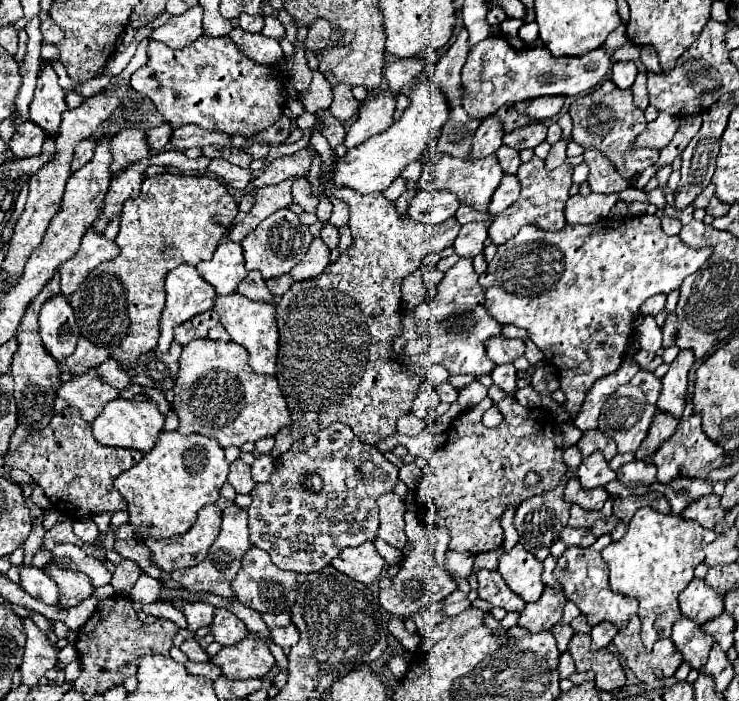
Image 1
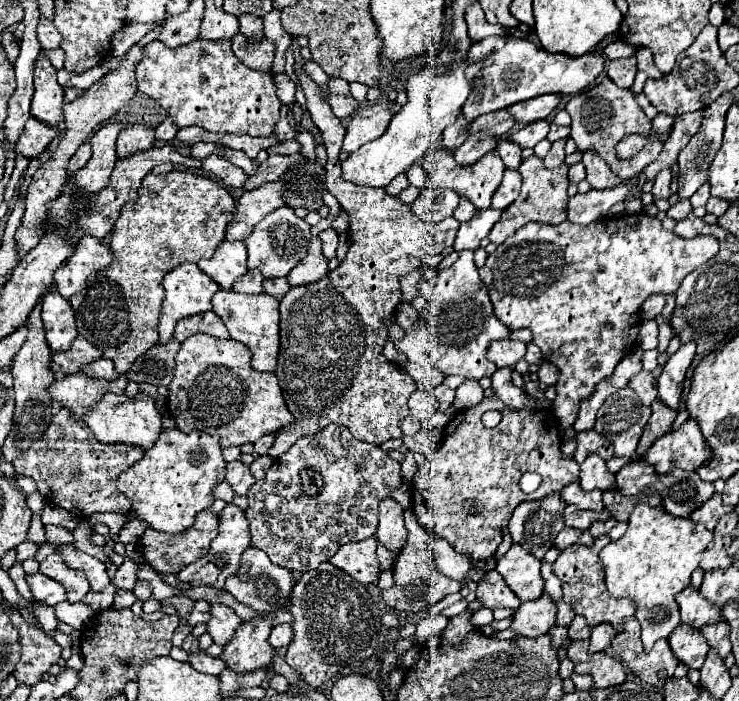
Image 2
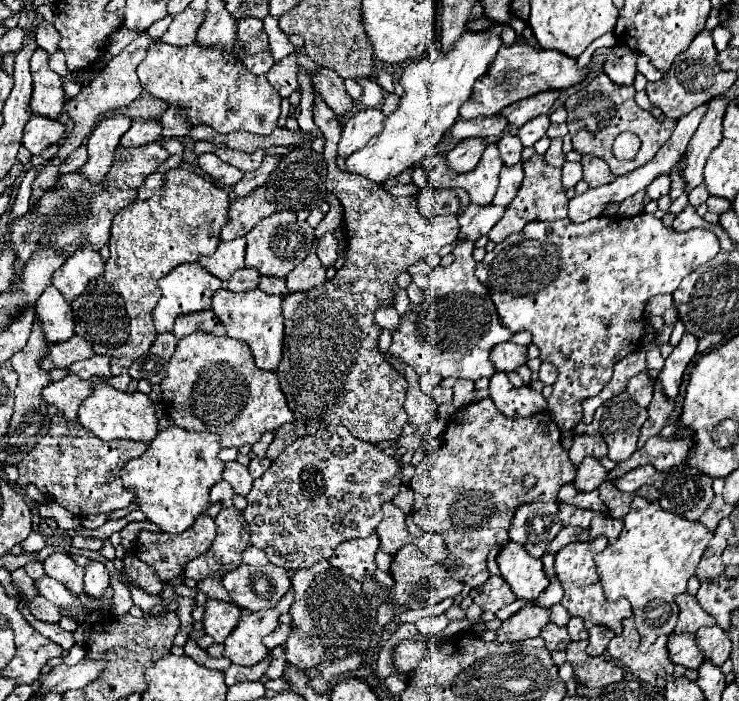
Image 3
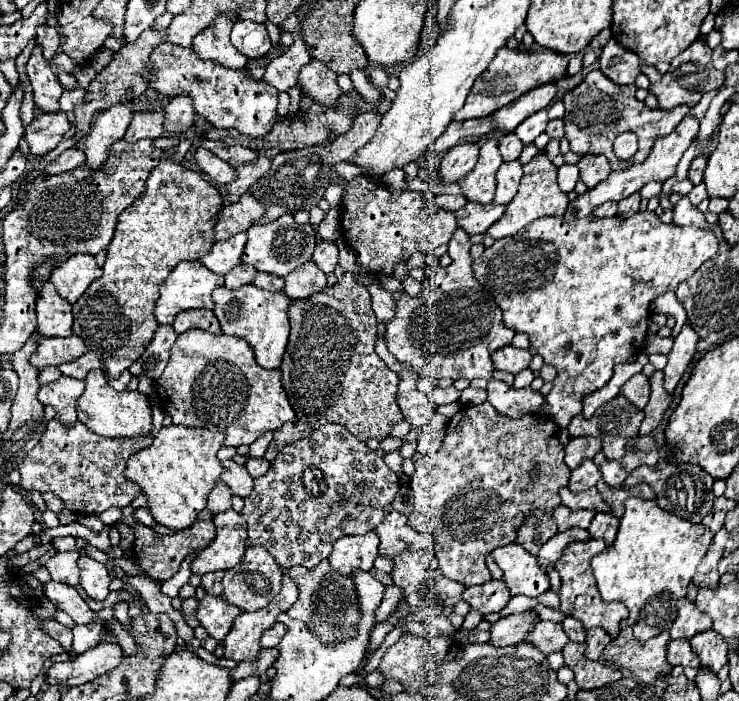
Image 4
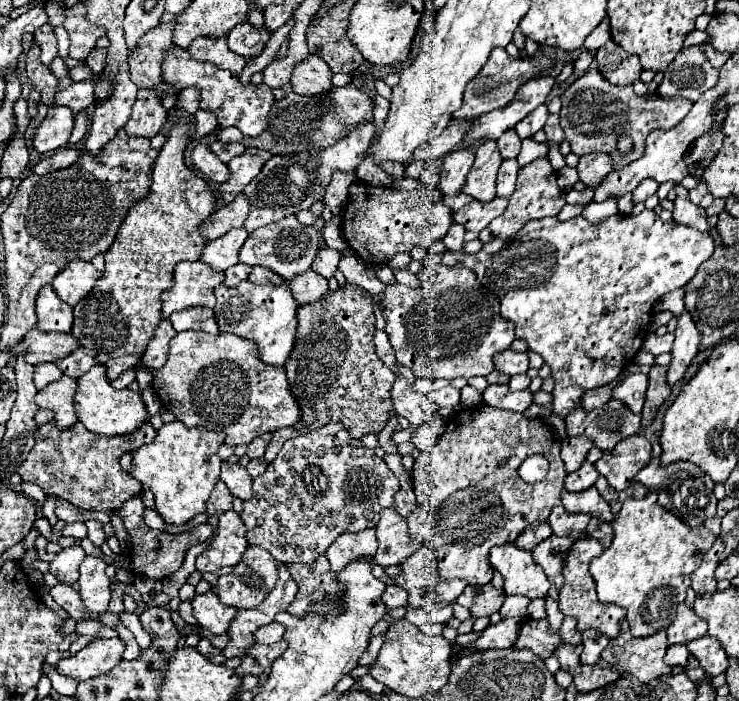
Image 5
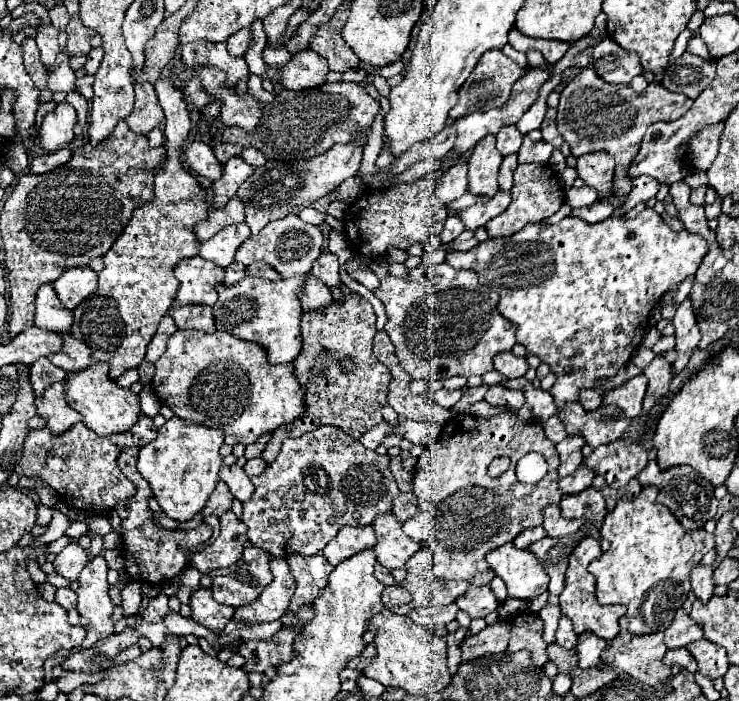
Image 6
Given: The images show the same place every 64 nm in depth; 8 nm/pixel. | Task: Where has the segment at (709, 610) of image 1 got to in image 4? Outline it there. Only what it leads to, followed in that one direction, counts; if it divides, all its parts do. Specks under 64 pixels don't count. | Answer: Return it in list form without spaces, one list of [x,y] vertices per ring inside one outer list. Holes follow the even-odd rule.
[[[688,598],[678,600],[678,618],[674,620],[674,624],[670,628],[672,638],[690,640],[694,634],[710,630],[710,628],[712,628],[712,618],[710,616],[704,616],[694,606],[694,602],[690,602]]]

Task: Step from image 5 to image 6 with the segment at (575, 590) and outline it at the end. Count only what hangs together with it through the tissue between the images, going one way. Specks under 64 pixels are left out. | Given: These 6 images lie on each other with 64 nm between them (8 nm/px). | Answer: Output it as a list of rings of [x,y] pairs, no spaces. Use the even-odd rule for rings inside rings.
[[[584,538],[570,554],[568,570],[566,570],[566,586],[560,594],[560,610],[564,616],[568,616],[574,622],[574,632],[594,632],[604,640],[612,640],[618,634],[618,620],[626,614],[624,606],[602,606],[596,600],[596,578],[588,572],[588,564],[594,558],[600,558],[602,548],[596,538]]]

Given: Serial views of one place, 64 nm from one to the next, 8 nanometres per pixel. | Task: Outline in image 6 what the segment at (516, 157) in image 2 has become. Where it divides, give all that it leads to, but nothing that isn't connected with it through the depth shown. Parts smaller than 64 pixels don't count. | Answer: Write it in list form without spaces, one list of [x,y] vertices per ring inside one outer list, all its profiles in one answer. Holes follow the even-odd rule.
[[[504,126],[498,136],[496,136],[496,148],[502,156],[510,156],[516,154],[520,150],[522,144],[522,134],[516,130],[516,126]]]

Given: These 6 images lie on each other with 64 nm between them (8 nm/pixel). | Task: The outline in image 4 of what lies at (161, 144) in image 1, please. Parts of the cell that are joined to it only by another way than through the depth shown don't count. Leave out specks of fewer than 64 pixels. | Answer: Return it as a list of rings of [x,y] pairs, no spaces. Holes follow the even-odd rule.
[[[176,96],[164,108],[164,128],[168,134],[184,134],[194,124],[194,106],[190,96]]]

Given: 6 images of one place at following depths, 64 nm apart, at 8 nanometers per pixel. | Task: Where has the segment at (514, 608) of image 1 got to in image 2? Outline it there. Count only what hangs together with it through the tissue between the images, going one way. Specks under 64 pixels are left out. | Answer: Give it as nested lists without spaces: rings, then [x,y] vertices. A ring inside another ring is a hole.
[[[490,570],[490,572],[484,574],[482,582],[478,584],[476,596],[478,596],[478,600],[480,600],[486,608],[490,608],[490,610],[500,608],[500,606],[516,610],[516,608],[522,604],[520,598],[506,586],[504,578],[502,578],[496,570]]]

